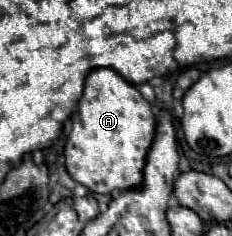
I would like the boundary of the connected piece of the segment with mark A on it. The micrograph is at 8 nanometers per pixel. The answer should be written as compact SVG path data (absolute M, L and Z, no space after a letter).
M95 68L85 78L85 90L79 100L77 112L71 116L73 126L67 136L65 144L65 166L71 178L83 186L87 186L91 192L97 194L109 194L113 190L127 190L133 186L139 186L141 182L141 170L145 166L145 154L151 146L151 140L155 136L155 114L151 104L141 96L135 84L127 82L121 74L117 74L113 68Z

